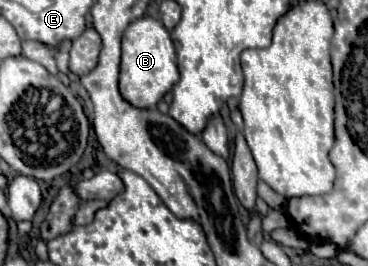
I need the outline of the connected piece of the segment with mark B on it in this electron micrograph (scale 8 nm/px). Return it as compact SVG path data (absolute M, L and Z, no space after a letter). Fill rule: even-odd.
M142 16L130 22L122 38L122 64L120 64L120 94L126 102L138 108L154 108L158 100L172 90L178 82L176 50L170 32L152 16Z

